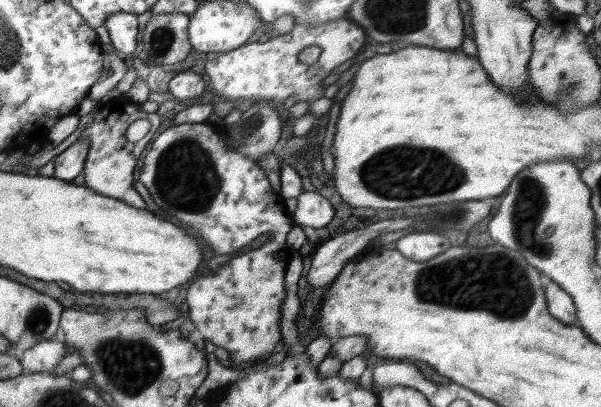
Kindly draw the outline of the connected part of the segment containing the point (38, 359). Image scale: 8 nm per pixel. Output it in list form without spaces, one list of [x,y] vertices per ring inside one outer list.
[[[52,340],[39,342],[21,353],[19,361],[22,366],[22,373],[25,375],[41,372],[53,373],[53,369],[65,357],[65,354],[67,354],[65,343]]]

